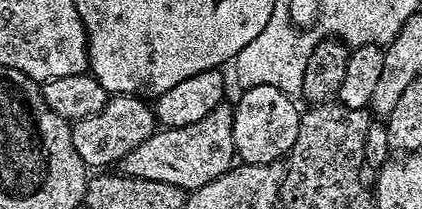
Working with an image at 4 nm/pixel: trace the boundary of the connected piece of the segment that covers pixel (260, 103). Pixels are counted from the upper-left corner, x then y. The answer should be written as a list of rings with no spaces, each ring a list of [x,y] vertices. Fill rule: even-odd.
[[[260,85],[244,90],[242,97],[233,105],[233,152],[246,165],[266,165],[288,158],[291,147],[295,143],[295,135],[299,135],[299,123],[302,110],[290,94],[285,93],[279,87]]]

